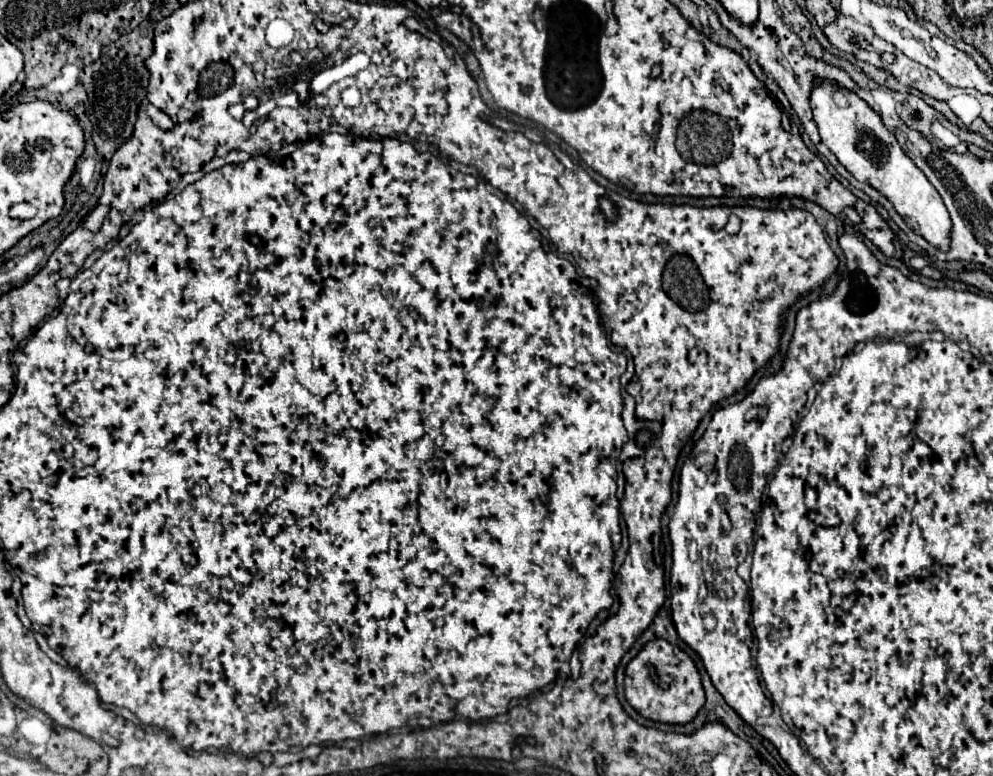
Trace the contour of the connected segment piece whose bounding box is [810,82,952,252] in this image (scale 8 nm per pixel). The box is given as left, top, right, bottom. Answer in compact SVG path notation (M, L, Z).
M824 82L824 84L816 84L812 96L810 96L810 104L812 104L812 112L814 112L814 122L820 130L820 136L824 140L824 144L834 152L834 156L838 158L838 162L858 180L864 184L870 184L872 188L876 188L882 196L888 198L888 202L894 206L894 210L904 218L906 224L912 224L912 230L916 230L916 234L920 234L924 240L928 240L934 248L948 252L950 248L950 236L952 236L952 220L950 214L938 194L938 190L930 184L930 180L924 176L924 172L904 154L904 150L898 146L898 140L894 138L892 132L888 132L880 120L880 116L864 102L860 100L856 94L838 88L836 84Z

